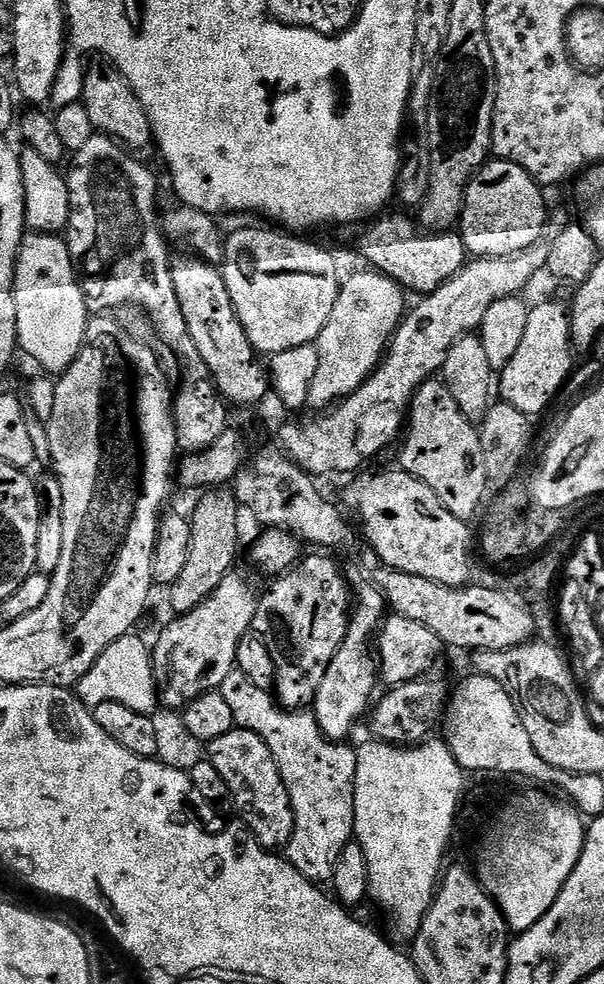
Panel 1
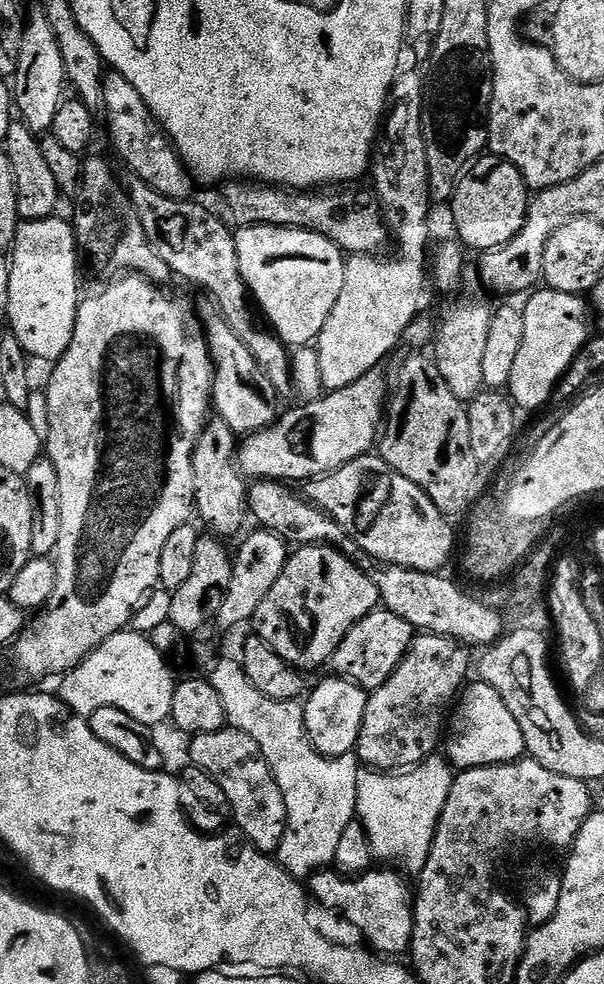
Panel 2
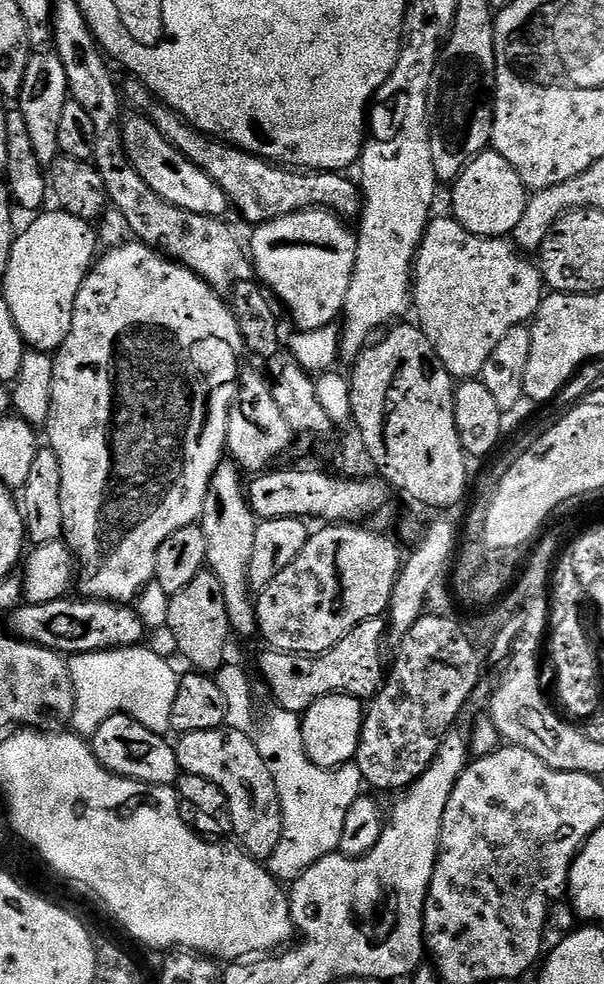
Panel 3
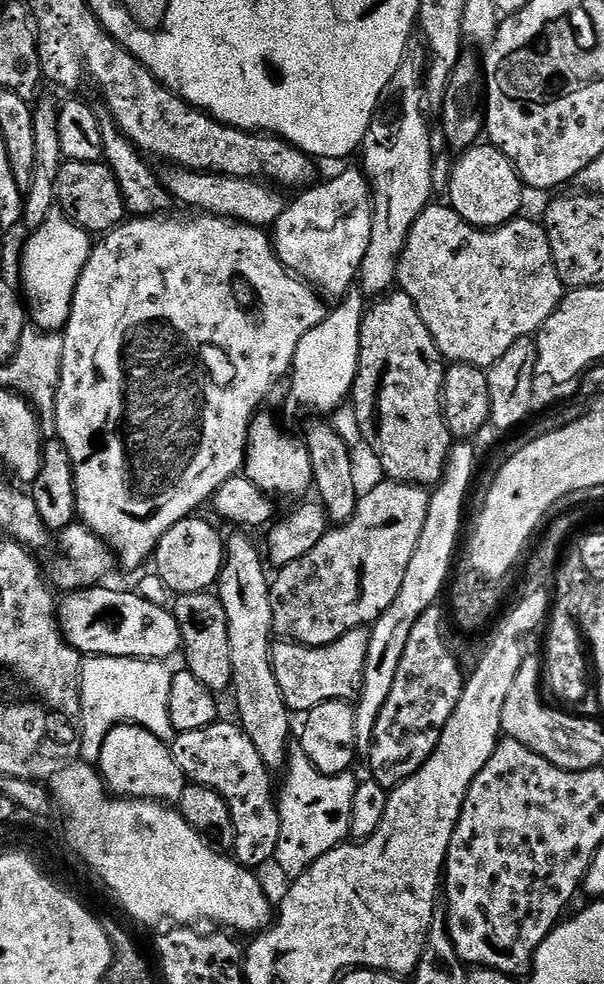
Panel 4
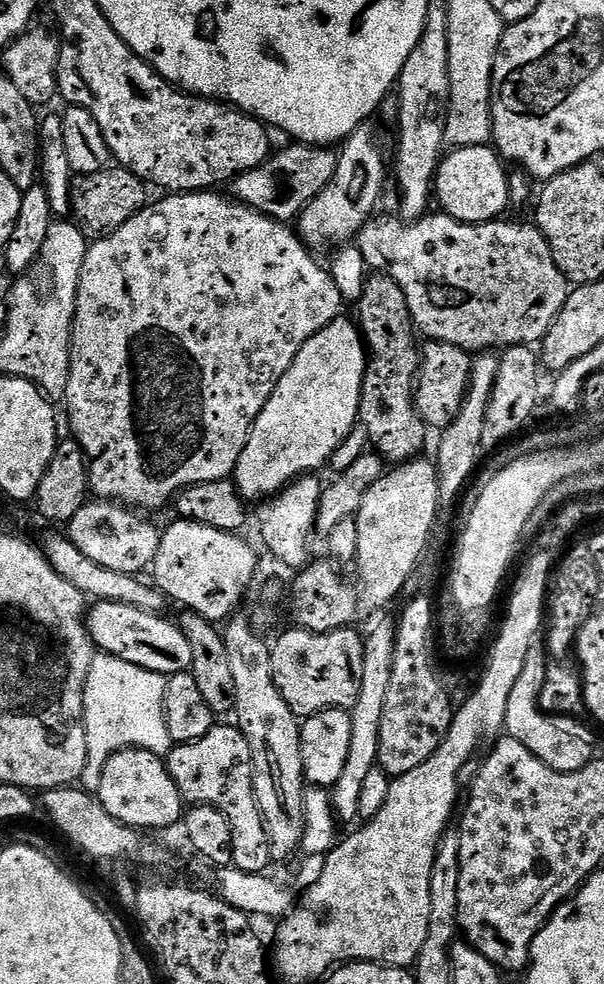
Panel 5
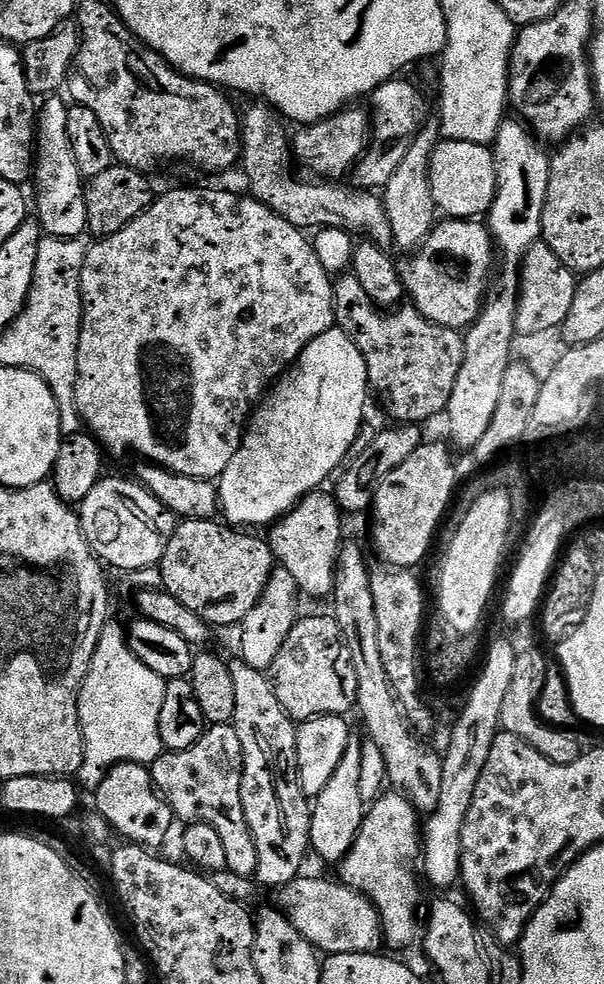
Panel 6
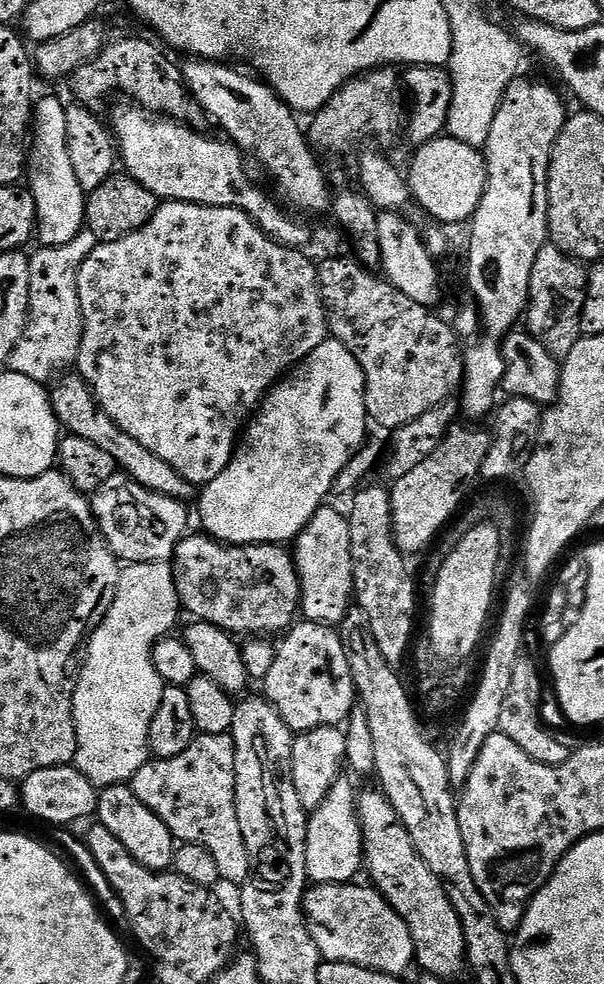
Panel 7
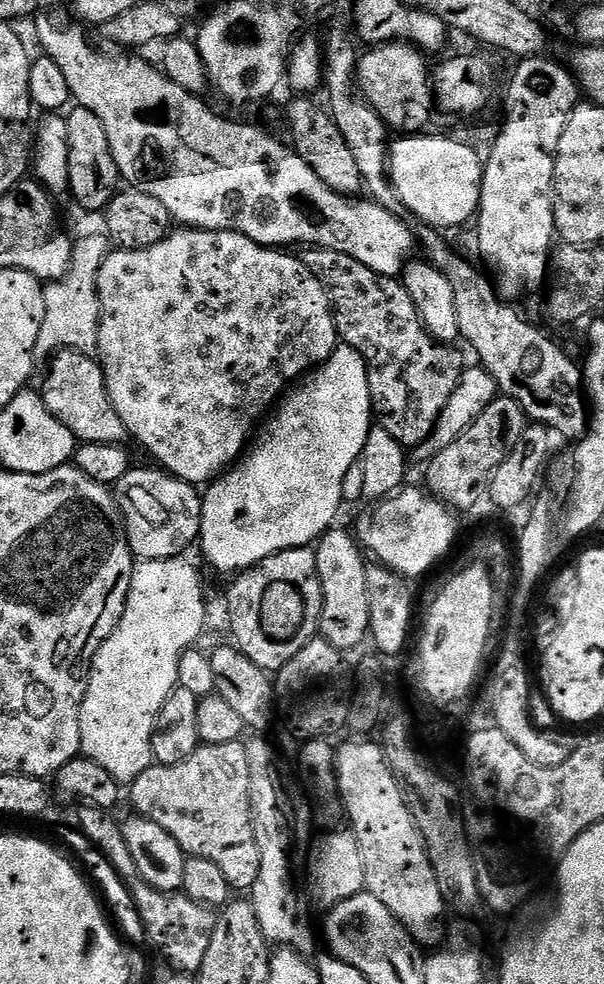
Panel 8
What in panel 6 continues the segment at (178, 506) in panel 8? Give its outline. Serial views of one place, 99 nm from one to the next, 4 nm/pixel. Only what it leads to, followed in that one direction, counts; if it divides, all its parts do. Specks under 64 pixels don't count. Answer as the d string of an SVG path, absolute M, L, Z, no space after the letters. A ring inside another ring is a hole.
M110 476L101 478L78 506L82 534L92 548L92 555L109 569L121 568L124 572L155 569L176 532L177 517L135 479Z

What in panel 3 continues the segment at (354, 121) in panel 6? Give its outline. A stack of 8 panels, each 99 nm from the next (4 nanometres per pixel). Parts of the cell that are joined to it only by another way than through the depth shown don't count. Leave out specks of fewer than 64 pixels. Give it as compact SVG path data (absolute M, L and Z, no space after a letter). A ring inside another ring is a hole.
M129 115L123 121L122 142L125 143L126 154L134 170L142 174L142 182L146 182L146 186L150 186L150 190L154 190L158 198L178 206L178 210L190 210L190 214L206 214L217 218L227 217L230 205L226 190L222 190L222 186L218 186L218 182L214 182L214 178L206 174L206 170L194 166L194 162L190 162L186 154L178 151L164 137L162 130L154 126L154 122L148 115L132 115L136 116Z

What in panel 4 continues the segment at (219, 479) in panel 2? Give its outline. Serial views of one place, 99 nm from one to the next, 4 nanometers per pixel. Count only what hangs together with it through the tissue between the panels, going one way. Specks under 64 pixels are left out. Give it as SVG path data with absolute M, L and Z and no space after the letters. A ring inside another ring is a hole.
M236 534L240 536L227 537L224 540L224 565L220 571L220 578L218 581L218 595L222 602L222 610L226 610L226 630L230 634L230 666L232 667L232 686L230 689L231 695L236 697L236 714L238 717L238 723L243 728L244 733L250 738L250 742L254 742L254 746L258 750L258 754L262 754L262 762L270 770L280 770L285 767L288 759L288 753L290 751L290 745L288 745L288 735L292 732L292 720L286 702L282 698L282 690L278 690L278 680L274 678L274 670L272 669L272 646L274 643L274 633L272 631L272 611L270 610L270 590L272 585L270 583L270 572L266 567L265 557L247 540L247 535Z

